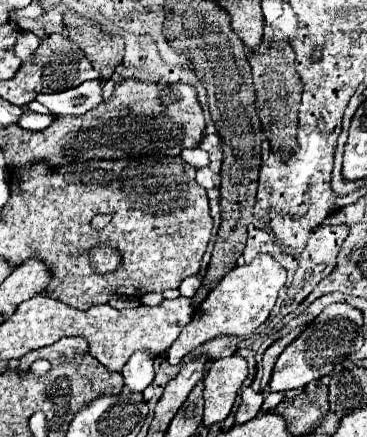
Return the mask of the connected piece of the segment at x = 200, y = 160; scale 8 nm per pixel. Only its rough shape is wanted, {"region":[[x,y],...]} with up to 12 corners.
{"region":[[182,150],[180,158],[194,168],[208,166],[208,152]]}

